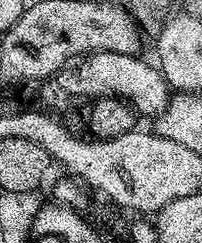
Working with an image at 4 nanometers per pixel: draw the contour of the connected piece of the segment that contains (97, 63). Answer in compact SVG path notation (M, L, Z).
M92 52L58 69L41 85L42 100L47 109L66 108L70 100L93 102L98 97L118 97L128 102L139 117L153 118L166 107L168 85L153 63L141 60L141 55Z

